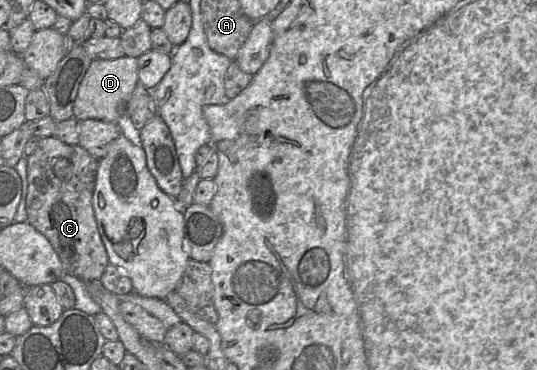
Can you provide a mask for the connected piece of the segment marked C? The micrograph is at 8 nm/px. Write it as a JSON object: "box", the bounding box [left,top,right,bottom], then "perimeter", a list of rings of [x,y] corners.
{"box":[26,136,109,283],"perimeter":[[[51,136],[40,138],[35,151],[26,160],[27,222],[50,242],[66,274],[85,283],[99,281],[109,265],[93,210],[93,191],[99,159],[80,145],[69,145]]]}

